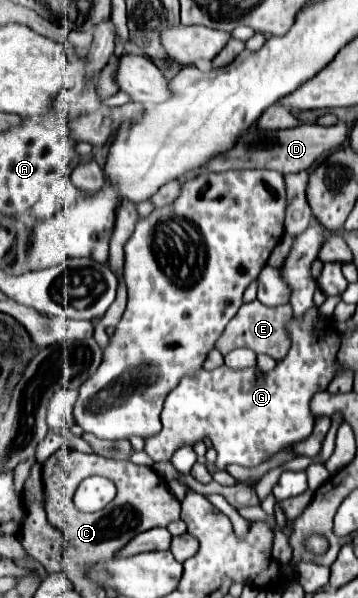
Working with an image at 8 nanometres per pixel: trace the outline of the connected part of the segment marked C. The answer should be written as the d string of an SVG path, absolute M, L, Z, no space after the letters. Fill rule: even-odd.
M60 447L42 465L42 481L46 489L46 513L48 523L60 529L66 537L66 551L80 563L94 565L110 559L132 537L152 527L166 527L180 519L180 501L170 495L166 483L152 467L134 465L132 461L106 461L94 453L80 453L70 447ZM102 475L116 485L116 497L96 513L82 513L74 505L74 493L78 485L90 477Z

